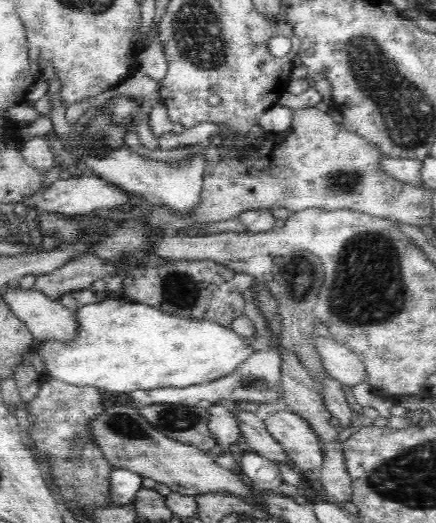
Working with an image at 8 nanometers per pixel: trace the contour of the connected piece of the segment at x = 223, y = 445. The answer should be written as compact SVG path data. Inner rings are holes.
M213 403L206 405L206 409L210 411L210 420L207 425L217 439L218 450L228 450L234 444L242 443L235 413L227 404L220 406Z

